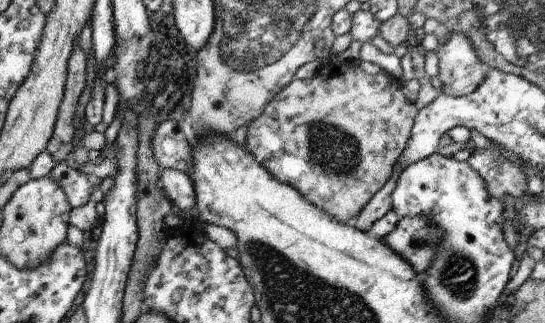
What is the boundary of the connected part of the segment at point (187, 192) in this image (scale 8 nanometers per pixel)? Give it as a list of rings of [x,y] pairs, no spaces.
[[[162,169],[159,172],[159,186],[172,202],[175,211],[187,212],[196,206],[196,192],[189,174],[175,169]]]

